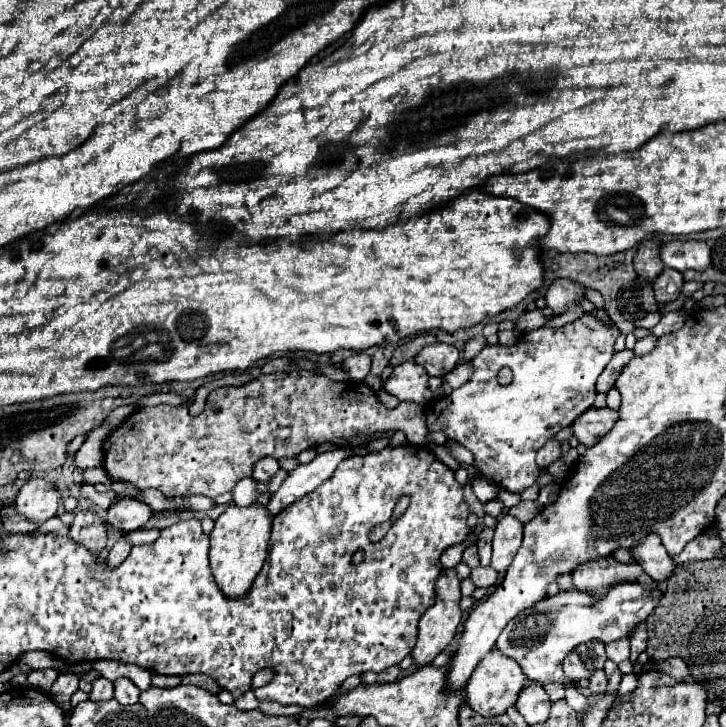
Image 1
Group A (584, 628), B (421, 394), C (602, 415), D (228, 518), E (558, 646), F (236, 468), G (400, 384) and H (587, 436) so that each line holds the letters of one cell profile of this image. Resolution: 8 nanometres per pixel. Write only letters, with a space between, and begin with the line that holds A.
A E
B G
C H
D
F

